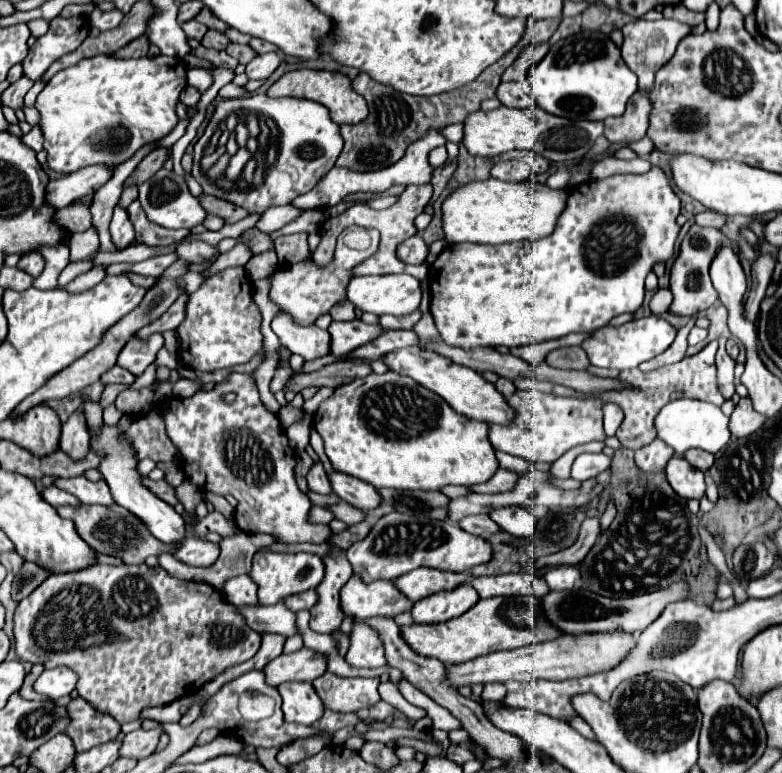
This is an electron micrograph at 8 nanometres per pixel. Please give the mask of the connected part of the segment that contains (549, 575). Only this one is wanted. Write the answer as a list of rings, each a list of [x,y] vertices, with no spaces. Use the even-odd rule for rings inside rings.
[[[556,566],[544,572],[544,580],[550,590],[570,590],[578,584],[580,572],[576,566]]]

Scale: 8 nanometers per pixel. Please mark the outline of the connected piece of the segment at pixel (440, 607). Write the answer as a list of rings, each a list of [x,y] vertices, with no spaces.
[[[462,584],[450,592],[438,592],[416,602],[412,618],[416,624],[442,624],[468,612],[478,600],[478,592],[470,584]]]

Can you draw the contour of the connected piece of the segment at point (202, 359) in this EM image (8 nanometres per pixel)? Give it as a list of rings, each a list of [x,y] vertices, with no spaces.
[[[242,266],[226,268],[210,276],[196,292],[190,294],[186,320],[178,326],[180,358],[190,370],[216,370],[248,362],[254,354],[262,352],[260,310],[252,300],[252,282]]]

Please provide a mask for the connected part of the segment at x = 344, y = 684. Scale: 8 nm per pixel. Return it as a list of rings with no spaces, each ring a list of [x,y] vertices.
[[[326,672],[324,676],[320,676],[312,682],[312,686],[316,688],[324,706],[334,712],[356,712],[358,708],[368,708],[368,706],[376,704],[380,700],[378,684],[380,684],[380,678],[342,678],[332,672]]]

